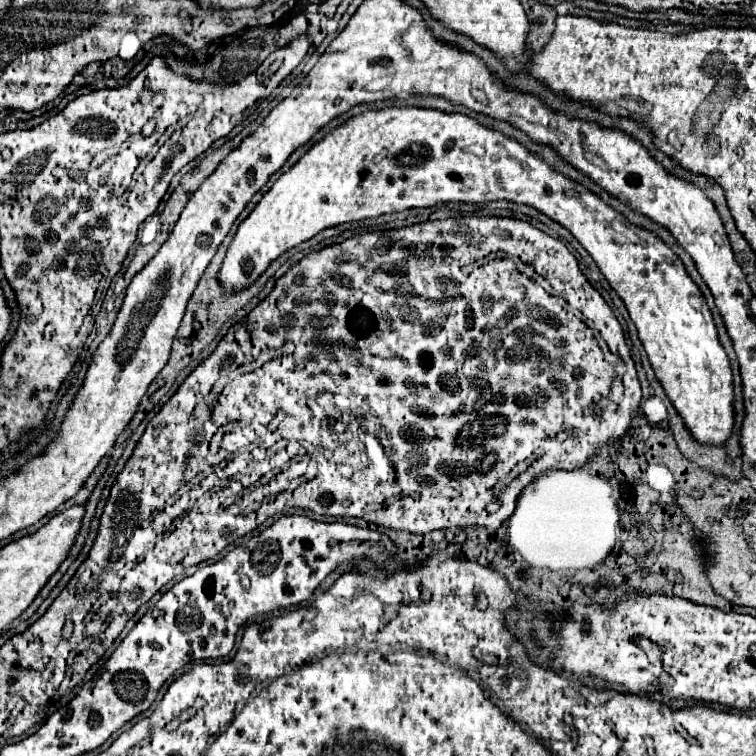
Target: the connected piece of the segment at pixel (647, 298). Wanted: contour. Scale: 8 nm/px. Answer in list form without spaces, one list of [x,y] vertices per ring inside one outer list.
[[[390,106],[368,110],[352,116],[338,128],[330,130],[314,144],[288,172],[284,172],[272,188],[262,196],[248,218],[238,226],[238,232],[228,248],[222,264],[220,280],[224,290],[248,288],[268,268],[268,264],[292,246],[316,236],[328,226],[376,218],[380,214],[402,212],[414,206],[436,206],[440,202],[490,202],[510,200],[532,206],[558,224],[586,248],[610,286],[618,292],[628,308],[638,336],[648,354],[648,360],[660,380],[666,396],[680,414],[690,436],[704,446],[726,446],[734,430],[734,380],[730,358],[718,340],[718,328],[700,288],[688,276],[682,260],[672,248],[652,230],[630,224],[600,196],[582,184],[548,166],[544,158],[532,154],[522,142],[504,136],[502,132],[476,122],[462,112],[442,112],[434,108]]]

